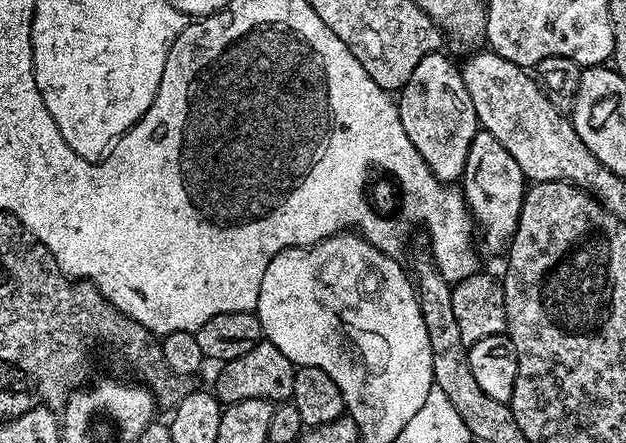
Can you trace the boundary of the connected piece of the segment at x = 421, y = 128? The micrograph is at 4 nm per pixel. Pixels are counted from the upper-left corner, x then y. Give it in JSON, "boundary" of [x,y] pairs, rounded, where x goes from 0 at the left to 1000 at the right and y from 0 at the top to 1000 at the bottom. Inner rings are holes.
{"boundary":[[[701,113],[671,131],[665,158],[658,158],[658,176],[652,176],[649,192],[633,217],[639,275],[645,284],[645,302],[665,330],[671,354],[688,379],[696,404],[711,411],[736,409],[741,366],[748,357],[748,330],[754,330],[754,312],[767,293],[760,239],[754,239],[754,221],[748,212],[748,194],[741,194],[738,156],[717,135],[720,129],[711,115]]]}

